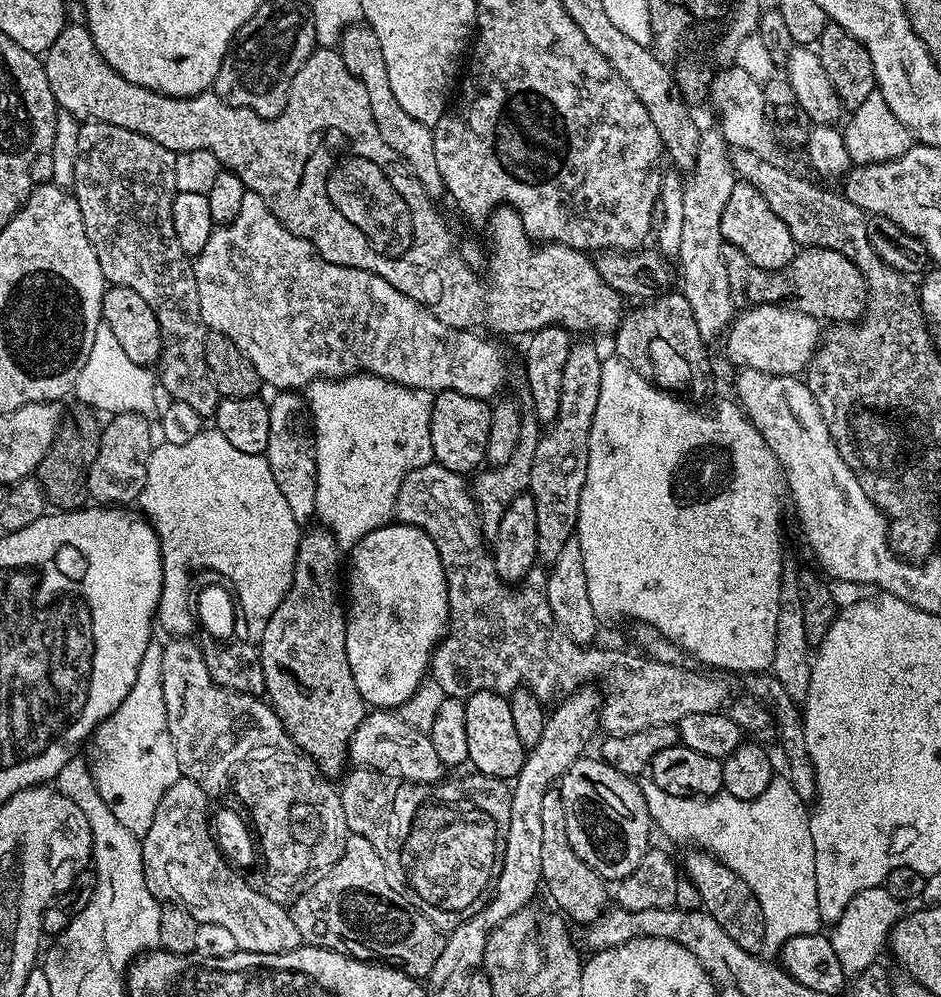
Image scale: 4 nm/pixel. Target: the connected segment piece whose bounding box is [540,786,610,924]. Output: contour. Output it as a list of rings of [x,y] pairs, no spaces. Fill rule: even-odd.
[[[556,786],[548,791],[546,798],[542,798],[542,874],[540,879],[543,887],[545,889],[548,887],[553,902],[565,912],[563,915],[570,916],[582,924],[592,924],[600,915],[601,919],[609,907],[609,885],[595,870],[586,866],[586,862],[582,862],[582,858],[574,854],[574,846],[570,846],[570,838],[566,834],[566,806],[560,797],[560,789]]]

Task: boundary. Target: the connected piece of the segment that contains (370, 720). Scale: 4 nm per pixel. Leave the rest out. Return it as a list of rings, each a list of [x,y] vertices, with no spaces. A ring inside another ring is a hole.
[[[372,710],[365,715],[348,743],[348,759],[357,768],[371,768],[413,785],[435,784],[445,779],[446,766],[434,750],[431,735],[414,730],[403,715],[392,710]]]

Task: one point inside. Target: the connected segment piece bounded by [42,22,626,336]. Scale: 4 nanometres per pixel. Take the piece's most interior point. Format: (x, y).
(321, 167)

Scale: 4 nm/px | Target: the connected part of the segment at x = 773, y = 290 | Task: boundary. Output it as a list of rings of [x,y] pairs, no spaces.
[[[724,243],[722,258],[726,262],[726,275],[730,277],[733,297],[740,299],[741,296],[748,300],[744,302],[749,305],[790,302],[797,312],[821,322],[855,322],[864,315],[864,307],[868,304],[864,276],[850,258],[829,248],[801,247],[795,258],[777,272],[767,272],[754,266],[754,262],[750,262],[750,258],[732,244]]]

